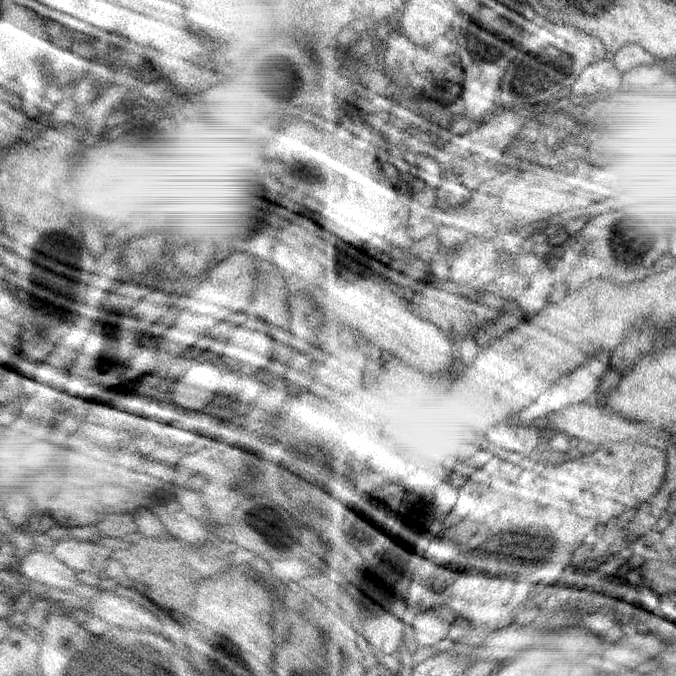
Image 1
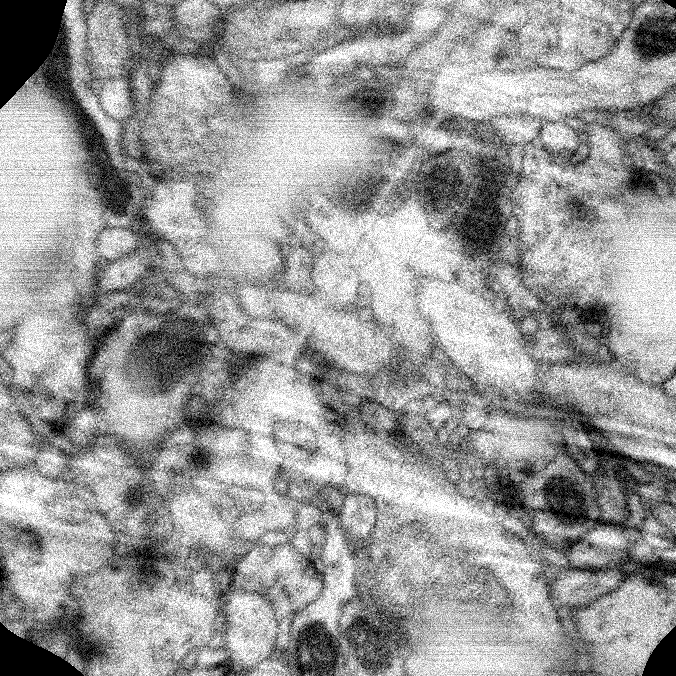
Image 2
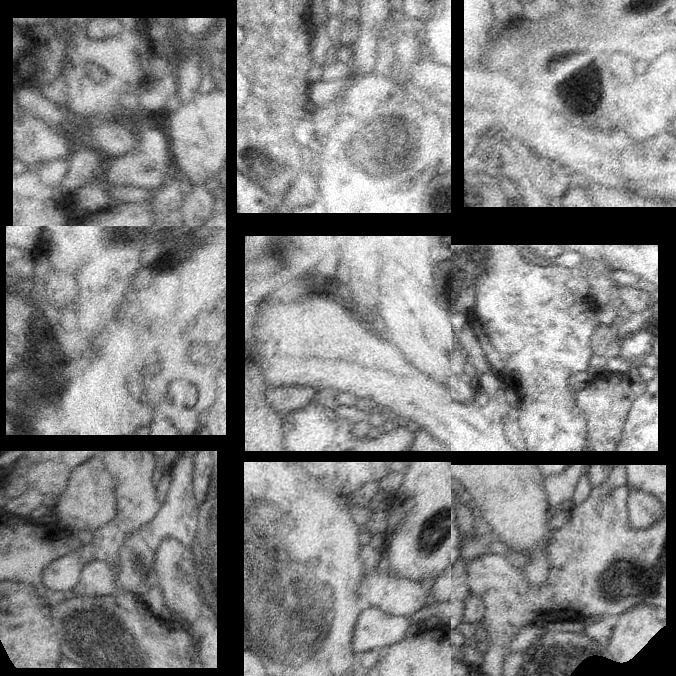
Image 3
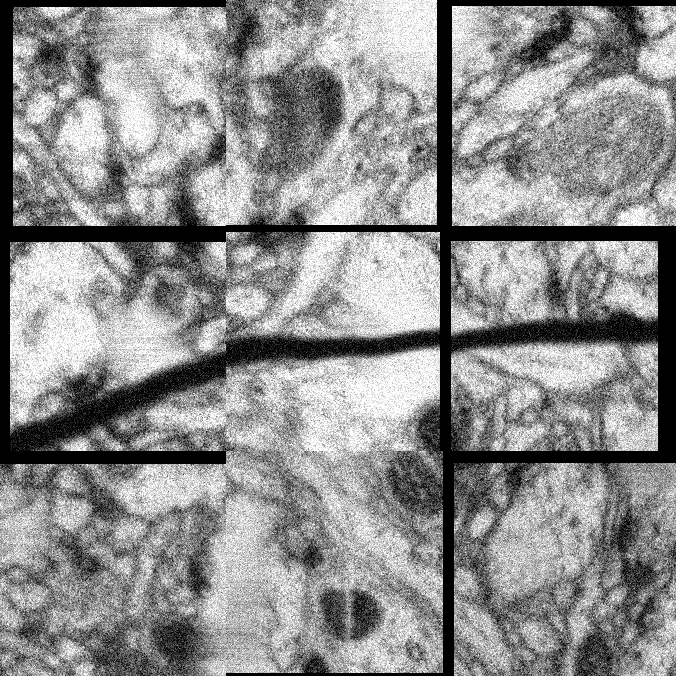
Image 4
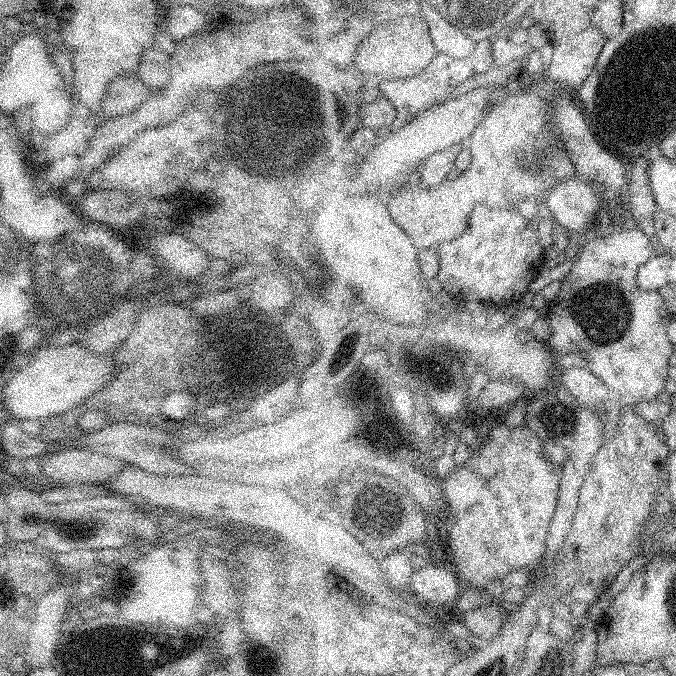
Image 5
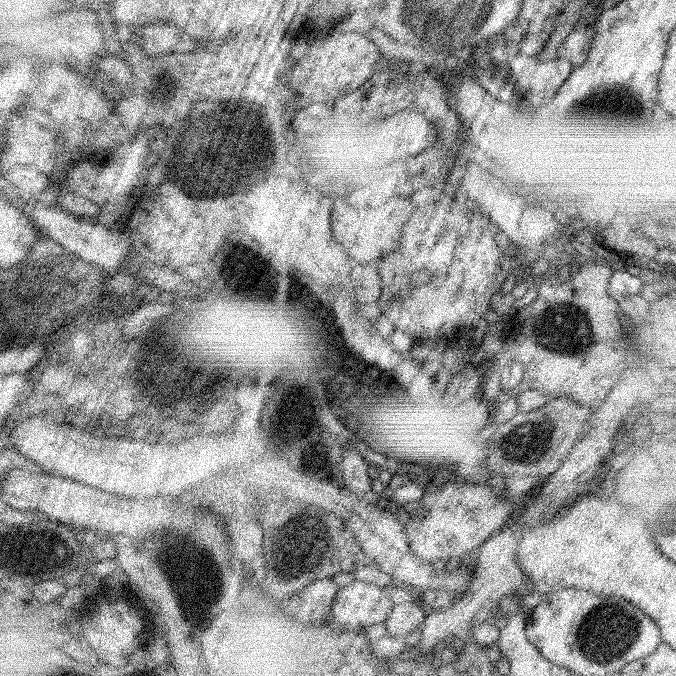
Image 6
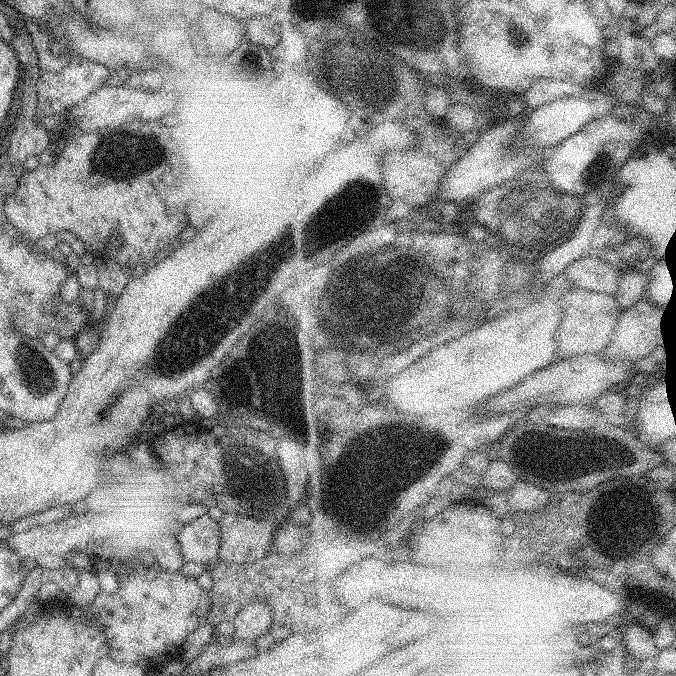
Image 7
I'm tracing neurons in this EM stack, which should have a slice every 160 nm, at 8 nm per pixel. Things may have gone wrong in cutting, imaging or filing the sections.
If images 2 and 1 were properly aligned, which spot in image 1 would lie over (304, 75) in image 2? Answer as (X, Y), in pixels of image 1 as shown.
(197, 541)

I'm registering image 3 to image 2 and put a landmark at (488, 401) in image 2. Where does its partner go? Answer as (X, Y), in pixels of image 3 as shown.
(430, 414)

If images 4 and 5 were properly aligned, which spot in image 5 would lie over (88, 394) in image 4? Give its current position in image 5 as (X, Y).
(5, 377)

